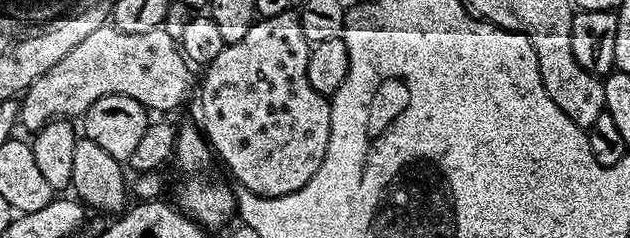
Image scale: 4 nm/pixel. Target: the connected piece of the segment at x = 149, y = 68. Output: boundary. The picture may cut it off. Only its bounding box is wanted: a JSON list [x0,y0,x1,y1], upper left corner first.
[18,23,190,131]

